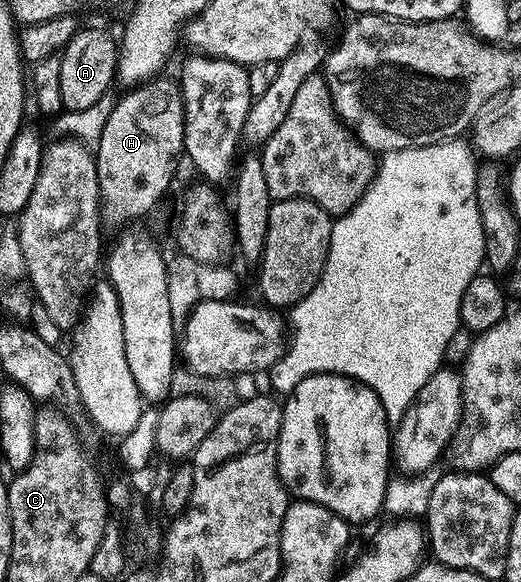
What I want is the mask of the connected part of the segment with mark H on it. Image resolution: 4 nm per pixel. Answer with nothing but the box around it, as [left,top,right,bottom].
[95,77,183,219]

